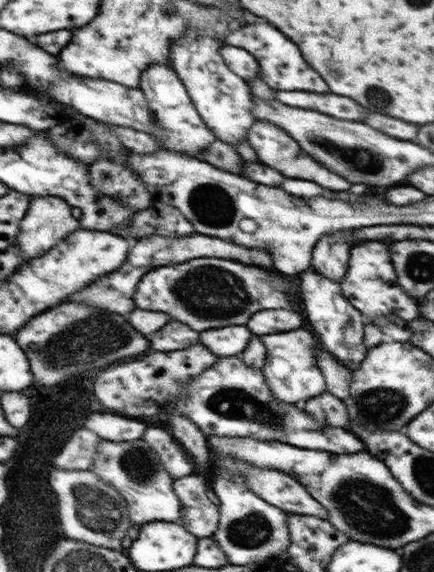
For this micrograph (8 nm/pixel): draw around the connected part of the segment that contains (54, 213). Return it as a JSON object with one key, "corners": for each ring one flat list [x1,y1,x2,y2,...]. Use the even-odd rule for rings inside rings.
{"corners":[[33,196,30,198,29,209,19,223,19,235,17,235,17,246,21,250,21,256,24,257,24,261,20,265,47,253,51,247,57,245,67,235,81,229,81,223,79,219,75,218,71,211,72,208,59,196]]}

